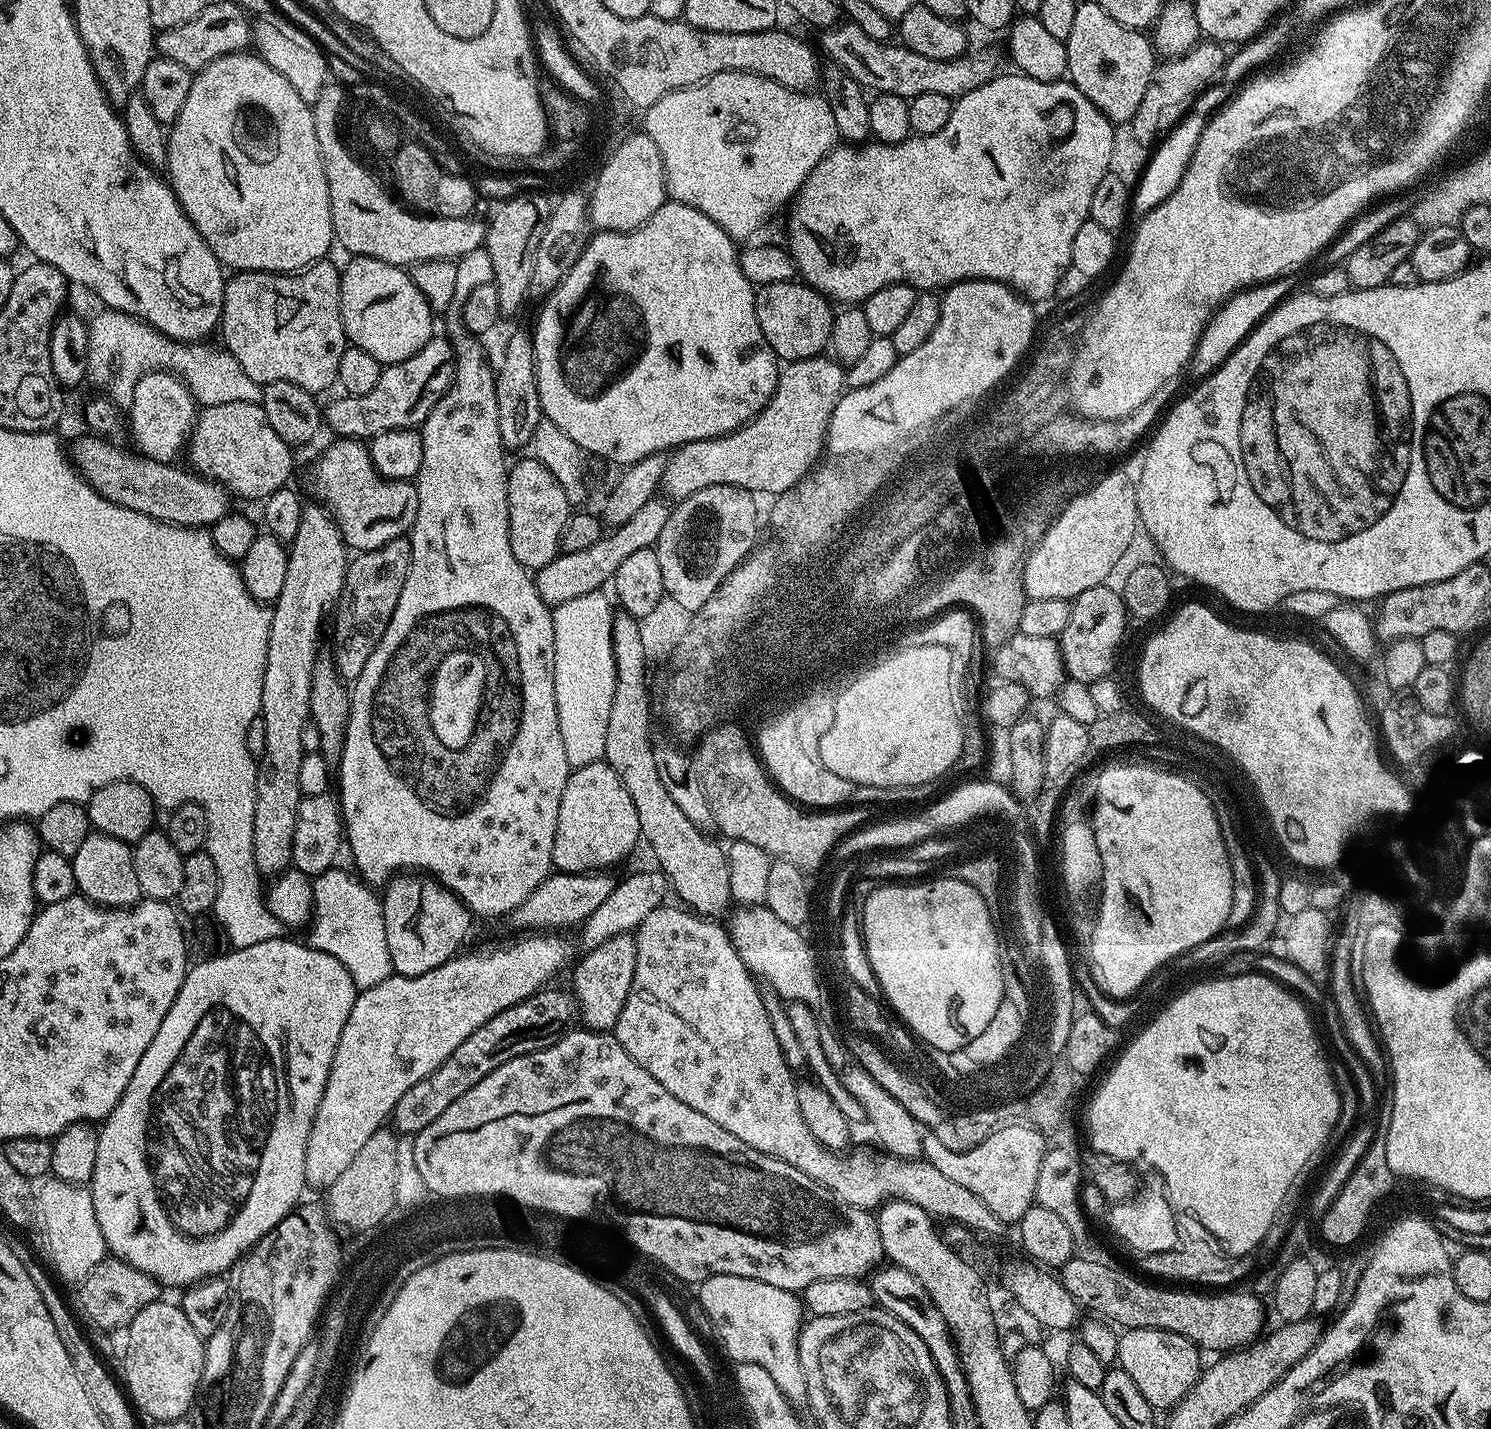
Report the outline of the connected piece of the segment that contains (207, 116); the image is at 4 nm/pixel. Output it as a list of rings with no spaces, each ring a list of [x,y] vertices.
[[[247,51],[230,53],[228,56],[220,57],[216,61],[210,62],[205,68],[197,71],[192,78],[192,85],[190,86],[190,94],[186,98],[185,105],[182,106],[182,114],[178,114],[178,118],[172,125],[168,132],[168,162],[166,165],[166,179],[172,185],[174,194],[178,198],[178,202],[182,206],[182,210],[186,214],[186,218],[190,218],[190,222],[194,222],[194,226],[198,230],[198,234],[202,234],[202,238],[206,242],[206,246],[210,246],[210,250],[214,250],[214,254],[220,259],[220,263],[224,265],[225,269],[235,270],[236,272],[275,272],[277,274],[291,274],[293,272],[301,271],[317,264],[318,261],[325,259],[329,255],[328,251],[334,248],[334,237],[332,234],[332,215],[330,214],[330,190],[326,186],[326,170],[324,169],[324,159],[318,150],[318,134],[314,131],[314,120],[312,114],[312,107],[308,105],[305,100],[297,93],[295,93],[294,86],[287,82],[282,74],[278,74],[272,66],[265,60],[261,59],[259,55],[251,54],[248,56]]]

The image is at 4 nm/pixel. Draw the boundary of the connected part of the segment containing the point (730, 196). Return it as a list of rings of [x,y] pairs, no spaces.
[[[719,72],[718,75],[703,80],[701,84],[696,84],[692,88],[680,88],[658,98],[658,102],[651,104],[643,116],[643,135],[649,136],[654,146],[658,146],[658,154],[662,154],[669,197],[686,206],[694,206],[694,210],[702,210],[706,218],[714,218],[714,222],[718,222],[718,226],[722,226],[722,230],[726,230],[726,234],[730,234],[730,238],[737,242],[750,239],[784,203],[787,205],[806,182],[810,170],[814,170],[814,166],[821,158],[838,144],[838,126],[834,126],[834,114],[830,114],[830,106],[823,95],[813,94],[811,91],[796,92],[793,88],[782,86],[770,78],[762,78],[749,72]]]

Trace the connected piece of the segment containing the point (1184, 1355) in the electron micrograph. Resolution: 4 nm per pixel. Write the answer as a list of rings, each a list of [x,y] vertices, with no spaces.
[[[1129,1328],[1119,1333],[1118,1350],[1116,1359],[1118,1367],[1126,1370],[1130,1378],[1134,1378],[1134,1383],[1138,1390],[1146,1397],[1146,1402],[1157,1410],[1171,1410],[1176,1407],[1176,1403],[1193,1388],[1200,1378],[1202,1363],[1200,1364],[1201,1349],[1197,1348],[1194,1342],[1190,1342],[1182,1334],[1174,1334],[1170,1330],[1161,1328]]]

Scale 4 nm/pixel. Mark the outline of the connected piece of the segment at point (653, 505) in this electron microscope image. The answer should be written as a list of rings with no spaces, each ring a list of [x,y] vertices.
[[[653,498],[631,516],[630,522],[613,527],[588,549],[574,553],[560,552],[546,566],[535,569],[536,590],[544,603],[549,606],[565,604],[570,602],[570,598],[582,598],[582,594],[601,591],[611,581],[618,566],[622,566],[625,558],[630,558],[630,554],[635,554],[638,550],[646,550],[655,545],[656,539],[662,534],[662,526],[666,526],[669,511],[667,499]]]

